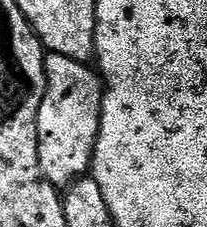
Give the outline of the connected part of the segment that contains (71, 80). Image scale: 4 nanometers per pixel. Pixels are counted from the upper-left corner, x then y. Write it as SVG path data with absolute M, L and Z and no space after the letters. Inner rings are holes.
M47 53L43 62L47 86L37 115L39 162L43 177L53 186L65 187L91 168L91 156L99 134L103 110L103 82L90 64L65 55Z

